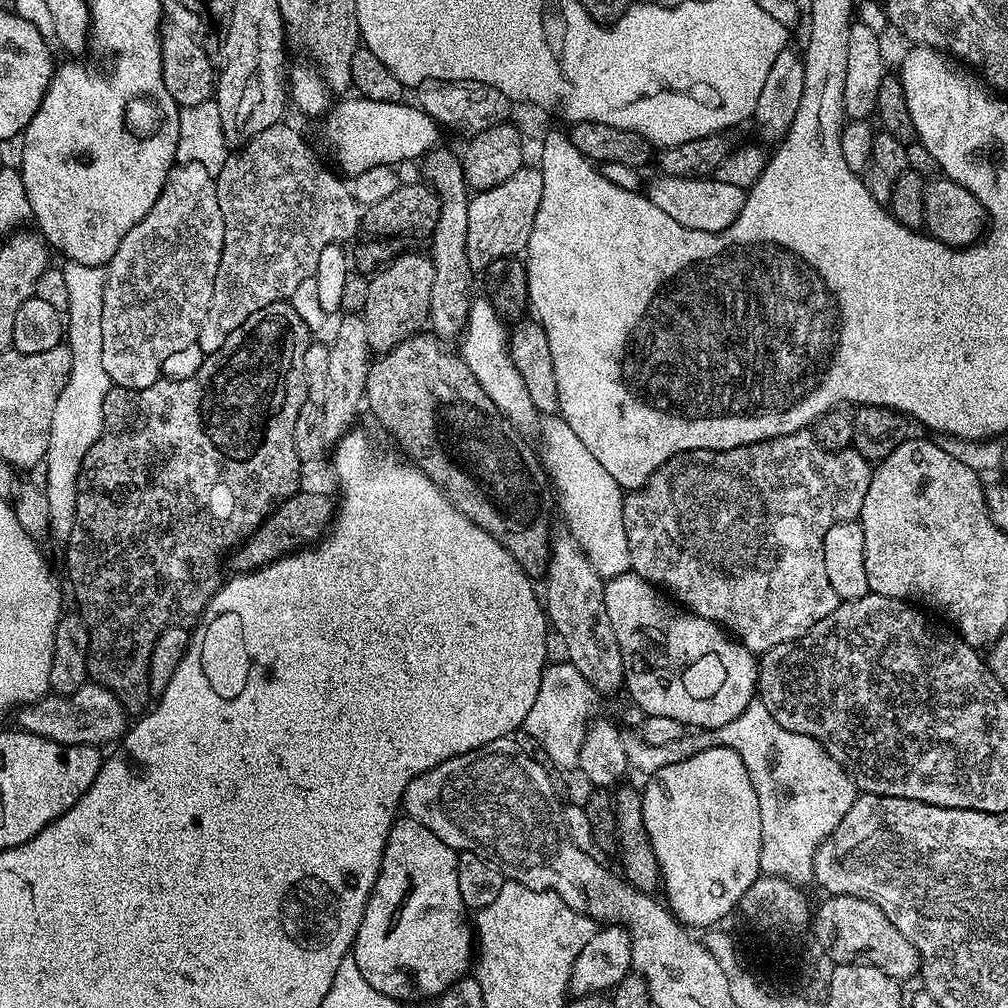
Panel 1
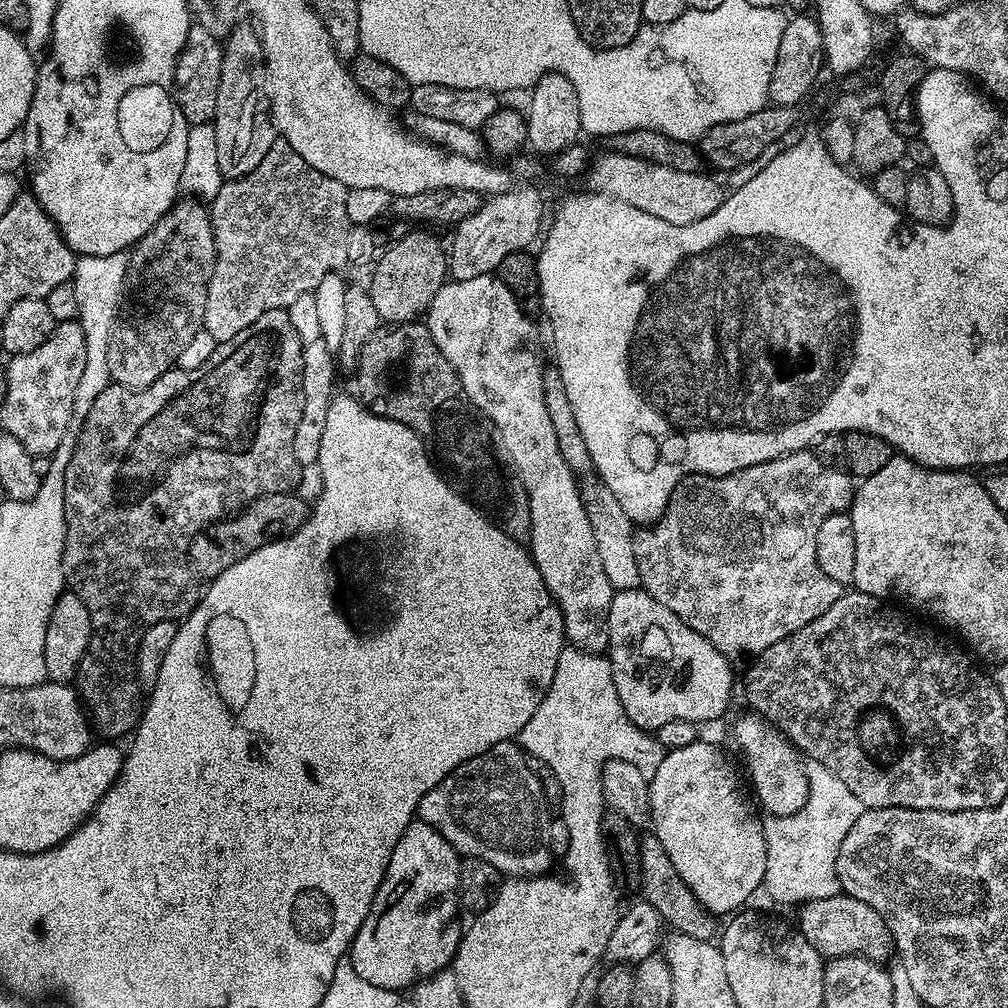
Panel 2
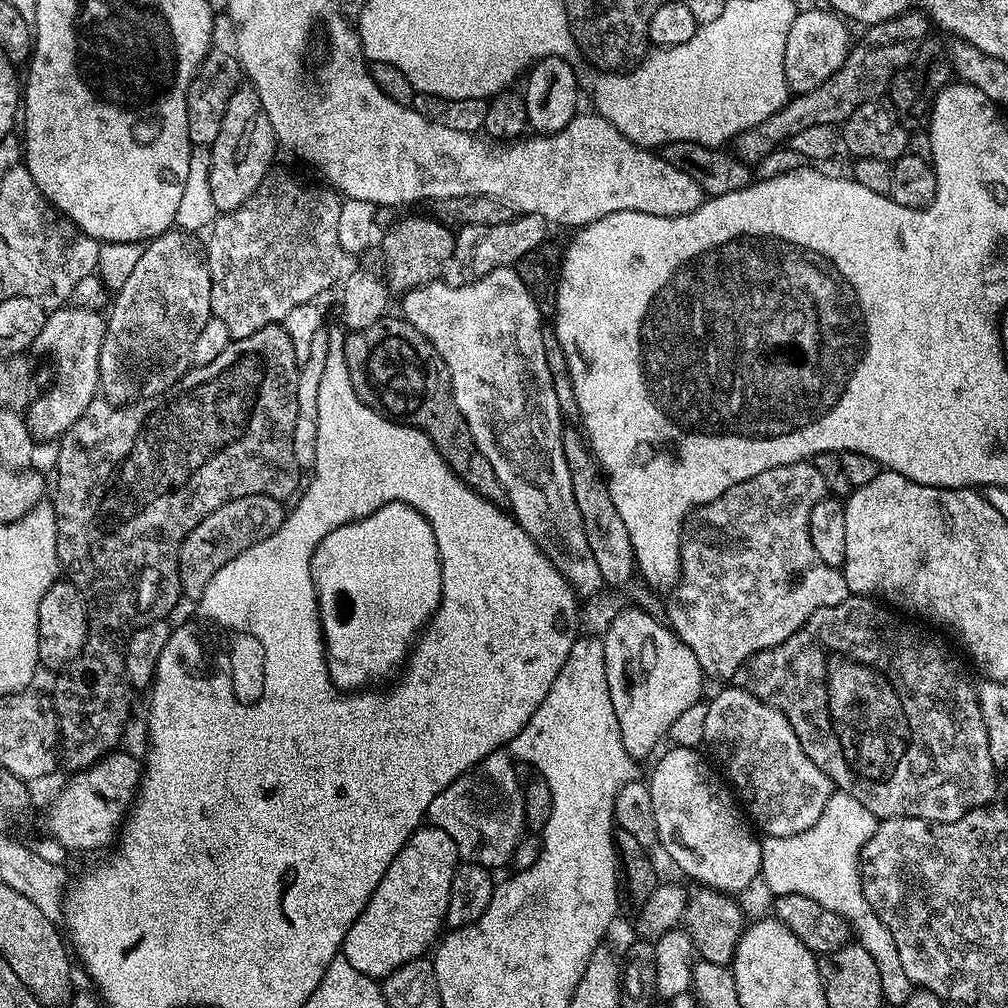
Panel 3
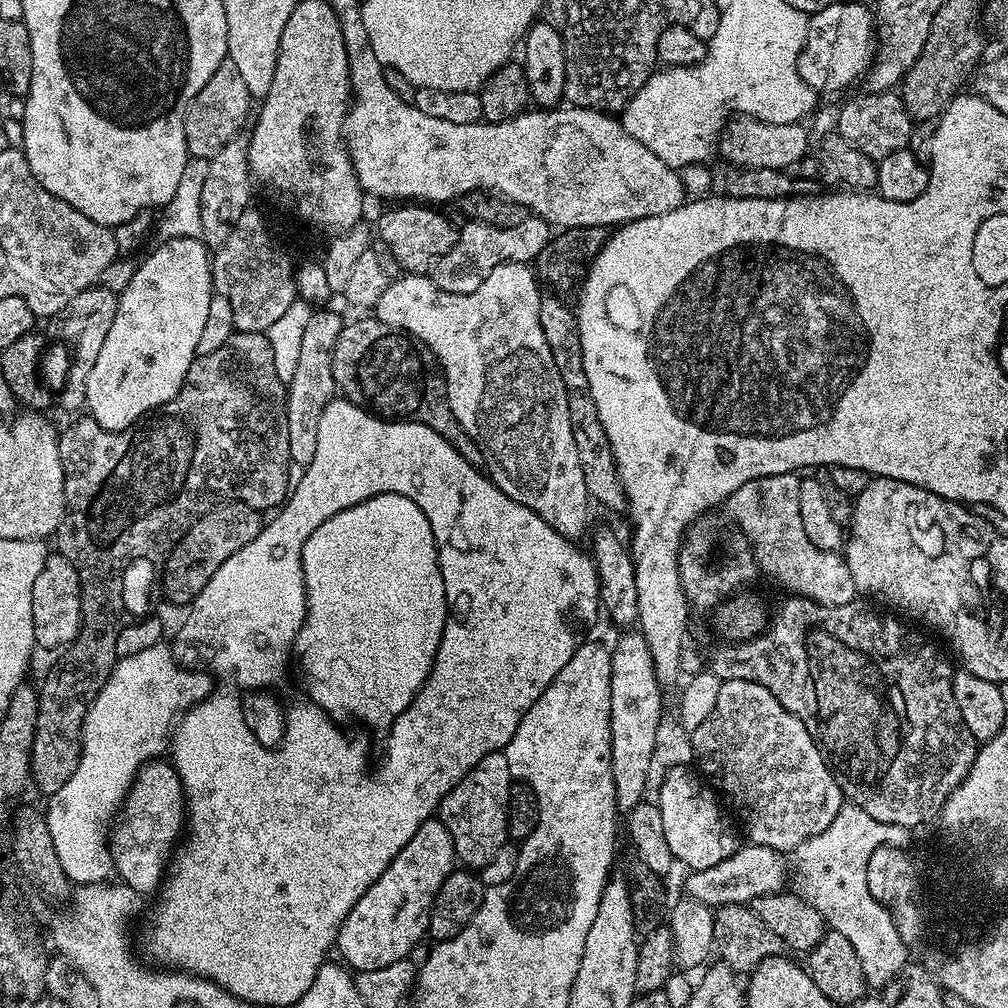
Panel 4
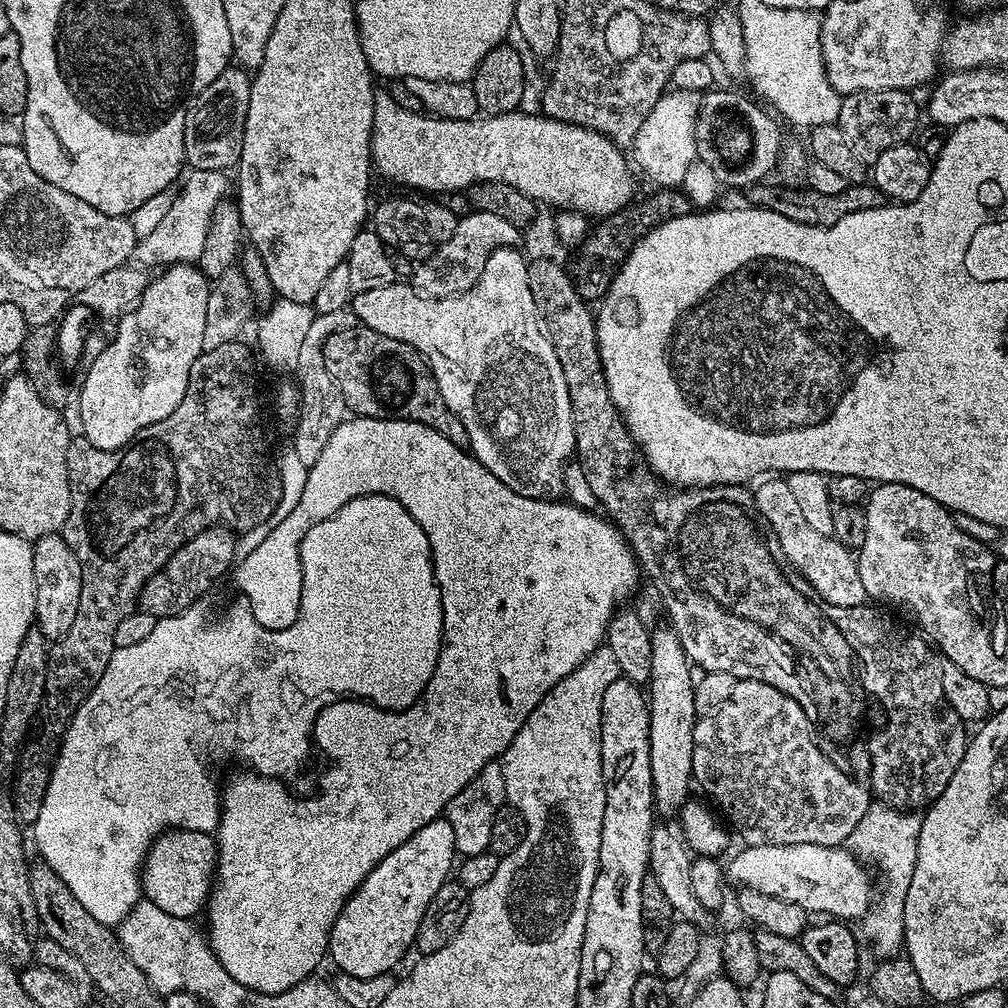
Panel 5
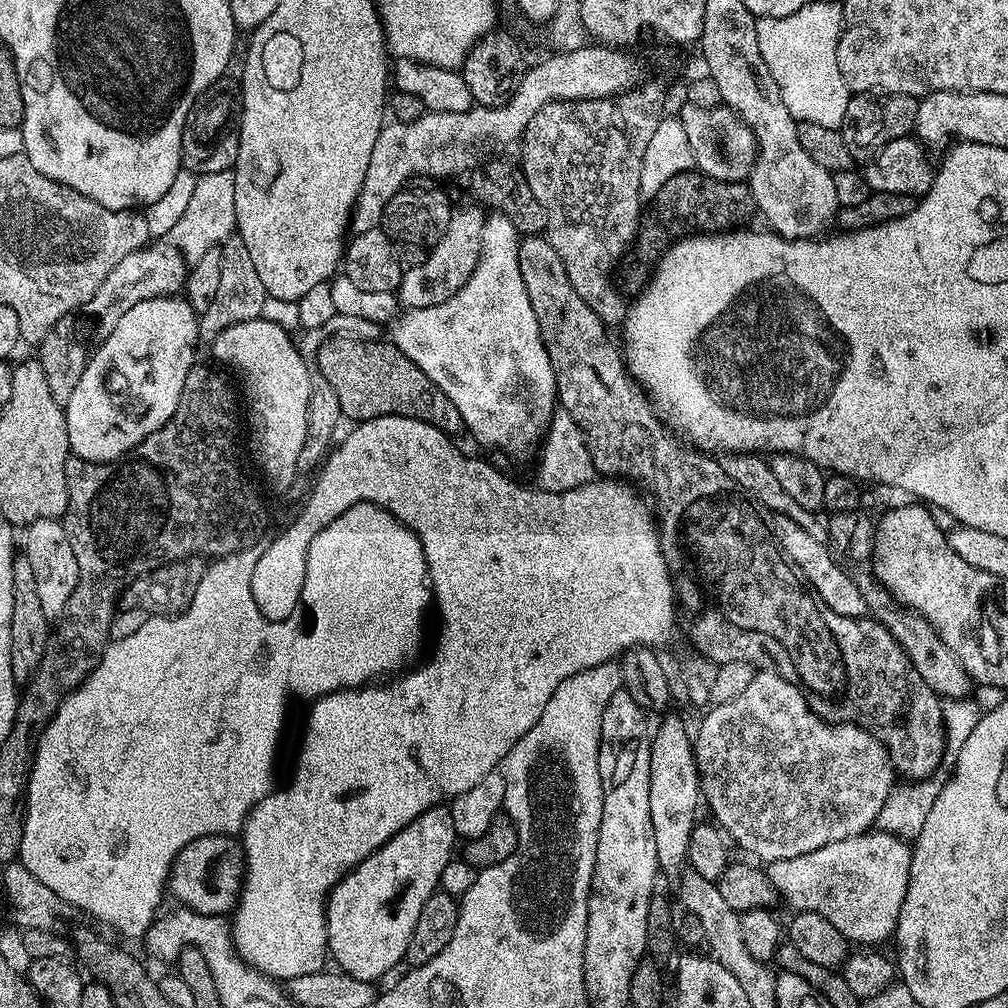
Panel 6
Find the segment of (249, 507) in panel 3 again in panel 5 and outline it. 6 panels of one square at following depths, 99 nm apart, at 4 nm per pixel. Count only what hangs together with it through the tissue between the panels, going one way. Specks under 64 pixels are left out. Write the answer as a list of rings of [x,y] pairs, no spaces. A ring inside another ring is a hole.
[[[213,526],[190,538],[144,584],[140,591],[139,607],[156,617],[177,616],[208,592],[212,580],[216,580],[228,568],[228,560],[235,561],[237,537],[227,526]]]

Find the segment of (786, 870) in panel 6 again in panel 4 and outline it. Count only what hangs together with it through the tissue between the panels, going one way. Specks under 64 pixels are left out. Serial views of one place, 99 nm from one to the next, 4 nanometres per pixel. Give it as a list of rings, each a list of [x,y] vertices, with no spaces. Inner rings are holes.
[[[751,842],[737,847],[736,853],[730,858],[726,858],[726,862],[718,862],[718,866],[710,866],[709,868],[698,868],[687,873],[688,877],[684,880],[683,895],[690,899],[697,899],[698,902],[707,904],[709,908],[715,910],[723,906],[723,904],[746,904],[751,905],[754,898],[758,898],[762,894],[774,894],[775,892],[785,891],[784,884],[784,868],[786,872],[786,864],[782,861],[781,853],[776,852],[773,848],[766,846],[758,846]]]

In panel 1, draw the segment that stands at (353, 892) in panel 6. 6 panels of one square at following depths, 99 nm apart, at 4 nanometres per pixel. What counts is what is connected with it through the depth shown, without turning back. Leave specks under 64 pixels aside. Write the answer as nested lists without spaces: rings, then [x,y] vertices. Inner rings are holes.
[[[400,818],[393,824],[382,854],[380,873],[366,902],[364,917],[360,919],[350,953],[358,970],[362,970],[362,978],[366,978],[374,990],[395,1000],[427,1001],[461,980],[473,967],[474,928],[462,902],[462,894],[458,894],[457,855],[456,849],[446,846],[442,838],[426,830],[426,826],[417,820]]]

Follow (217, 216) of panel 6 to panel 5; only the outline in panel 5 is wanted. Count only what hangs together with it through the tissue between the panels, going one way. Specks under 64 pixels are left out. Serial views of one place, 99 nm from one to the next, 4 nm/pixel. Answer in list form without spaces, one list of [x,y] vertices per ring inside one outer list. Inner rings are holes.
[[[193,168],[187,174],[188,177],[187,175],[183,177],[184,185],[182,180],[176,192],[174,206],[170,206],[170,211],[163,216],[162,222],[158,222],[157,228],[152,233],[137,239],[131,258],[131,263],[135,267],[160,270],[169,264],[190,264],[196,262],[202,253],[211,215],[220,202],[229,195],[230,180],[225,173],[218,170]]]

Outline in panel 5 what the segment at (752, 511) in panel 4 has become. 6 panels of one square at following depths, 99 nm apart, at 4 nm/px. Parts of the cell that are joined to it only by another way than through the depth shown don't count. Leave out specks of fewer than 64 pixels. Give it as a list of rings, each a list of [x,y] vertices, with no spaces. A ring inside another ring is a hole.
[[[764,478],[758,485],[763,492],[763,506],[768,509],[766,515],[769,516],[769,520],[772,520],[773,527],[779,533],[787,563],[799,572],[802,578],[806,578],[806,582],[810,582],[810,586],[814,586],[814,590],[818,590],[818,594],[826,602],[847,608],[864,604],[868,600],[866,586],[862,586],[856,556],[850,549],[830,542],[829,537],[818,534],[818,530],[813,530],[807,524],[806,518],[800,513],[798,501],[792,495],[787,479]]]

